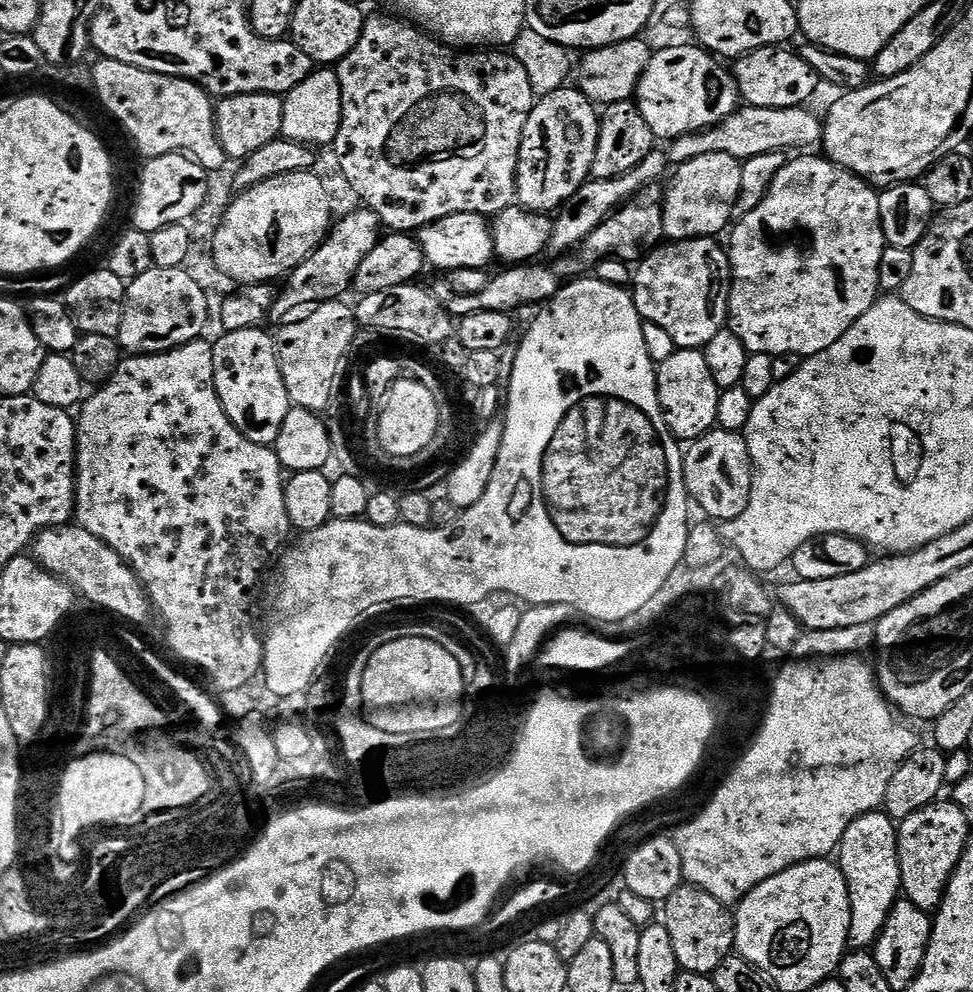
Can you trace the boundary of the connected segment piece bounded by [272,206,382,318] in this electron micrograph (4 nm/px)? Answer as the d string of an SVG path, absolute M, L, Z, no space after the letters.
M361 206L349 216L340 216L333 223L323 244L300 263L297 271L291 273L289 282L277 297L272 307L272 316L291 317L295 308L311 309L313 306L329 304L331 300L340 300L356 282L358 268L366 259L366 254L382 238L382 221L379 214L367 206Z

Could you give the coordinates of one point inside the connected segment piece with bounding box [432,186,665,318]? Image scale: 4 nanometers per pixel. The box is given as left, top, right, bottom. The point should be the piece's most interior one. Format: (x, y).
(637, 228)

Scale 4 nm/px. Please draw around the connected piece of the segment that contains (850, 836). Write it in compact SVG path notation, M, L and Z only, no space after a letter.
M883 810L866 812L859 816L842 838L838 849L838 863L848 883L852 907L852 925L848 931L848 943L856 950L871 949L882 934L893 906L902 896L897 821Z

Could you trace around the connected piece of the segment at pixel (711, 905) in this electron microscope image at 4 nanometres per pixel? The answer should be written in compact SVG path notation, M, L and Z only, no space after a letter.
M687 882L681 884L674 894L662 904L662 923L670 930L670 939L674 942L681 969L685 972L697 972L709 975L726 957L733 955L736 946L736 917L733 909L724 904L714 894L696 888Z

